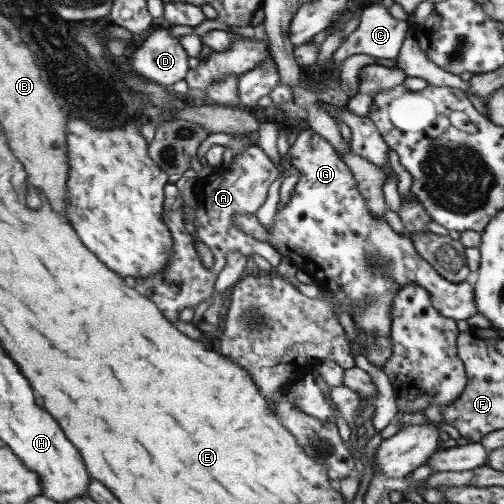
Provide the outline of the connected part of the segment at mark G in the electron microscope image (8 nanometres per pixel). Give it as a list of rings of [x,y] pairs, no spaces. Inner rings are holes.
[[[308,127],[301,132],[301,136],[297,138],[297,142],[288,149],[290,163],[295,170],[301,172],[301,178],[295,186],[295,190],[291,193],[289,203],[282,210],[276,212],[273,218],[274,225],[271,231],[259,224],[257,214],[245,214],[236,216],[237,225],[241,226],[247,233],[252,233],[257,240],[269,242],[283,256],[290,259],[292,263],[304,270],[313,283],[318,287],[324,287],[339,302],[349,300],[355,302],[357,309],[351,313],[353,320],[353,328],[355,332],[359,330],[365,338],[365,344],[361,346],[360,354],[369,361],[374,367],[379,366],[379,370],[383,364],[387,362],[391,355],[391,339],[389,339],[389,306],[393,296],[397,294],[397,290],[407,284],[417,284],[427,291],[431,306],[445,318],[451,320],[466,320],[469,316],[476,313],[475,302],[473,302],[472,281],[465,280],[459,283],[452,283],[439,276],[427,261],[423,260],[411,239],[405,235],[394,232],[385,220],[380,220],[370,214],[367,201],[363,194],[359,191],[358,183],[353,177],[352,170],[348,168],[339,154],[333,149],[333,146],[319,136],[315,131]],[[371,298],[369,303],[365,305],[364,299]]]

